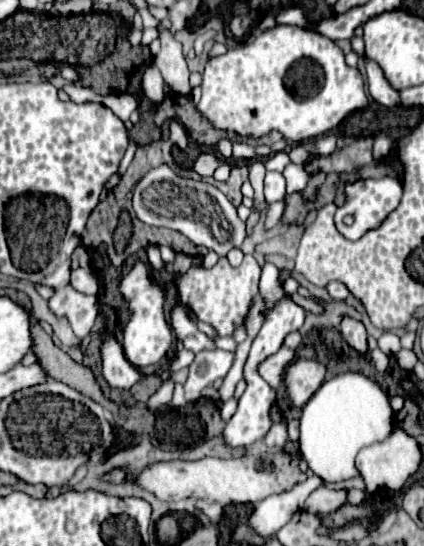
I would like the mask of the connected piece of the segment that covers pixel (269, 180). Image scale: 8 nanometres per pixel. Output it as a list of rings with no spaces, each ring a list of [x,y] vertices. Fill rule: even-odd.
[[[268,172],[264,178],[264,196],[266,202],[278,202],[286,196],[286,184],[284,184],[284,176],[280,172]]]

